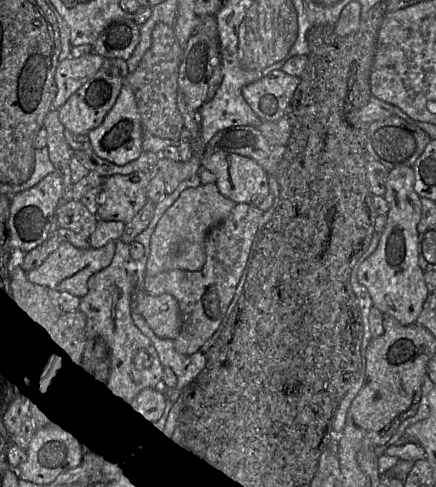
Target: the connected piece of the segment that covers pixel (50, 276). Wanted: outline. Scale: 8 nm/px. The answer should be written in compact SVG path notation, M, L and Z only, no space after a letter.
M62 242L45 262L29 272L27 277L34 285L52 294L69 294L82 300L89 293L90 279L111 264L115 253L116 242L110 242L98 249L77 249L67 242Z

